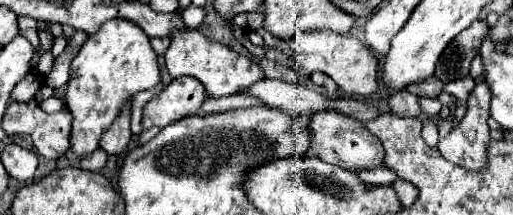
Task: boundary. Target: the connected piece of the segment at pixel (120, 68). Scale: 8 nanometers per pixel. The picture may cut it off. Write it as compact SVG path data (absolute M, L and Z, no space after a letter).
M107 22L95 34L91 34L77 56L71 62L71 76L65 90L65 106L73 116L71 146L65 152L65 158L75 162L83 160L93 150L99 148L101 134L117 120L121 108L127 100L141 92L149 90L161 82L161 72L157 64L157 54L149 44L147 34L131 22Z

